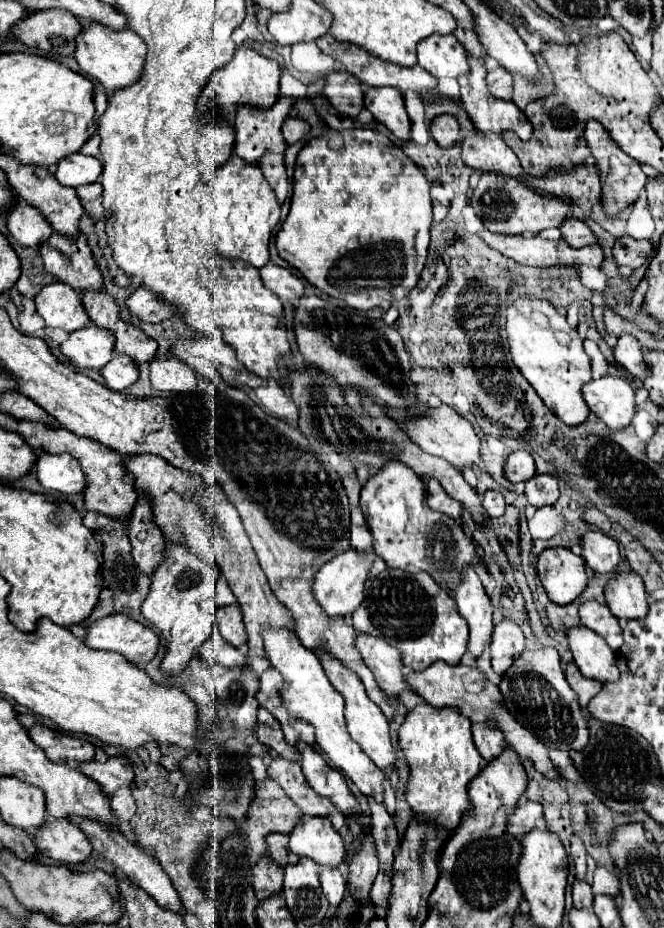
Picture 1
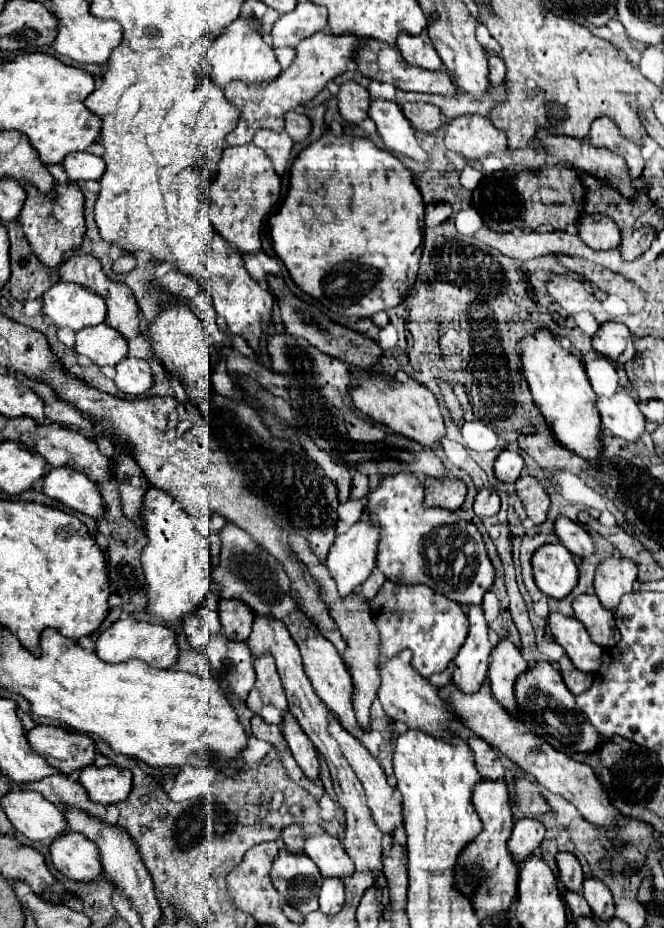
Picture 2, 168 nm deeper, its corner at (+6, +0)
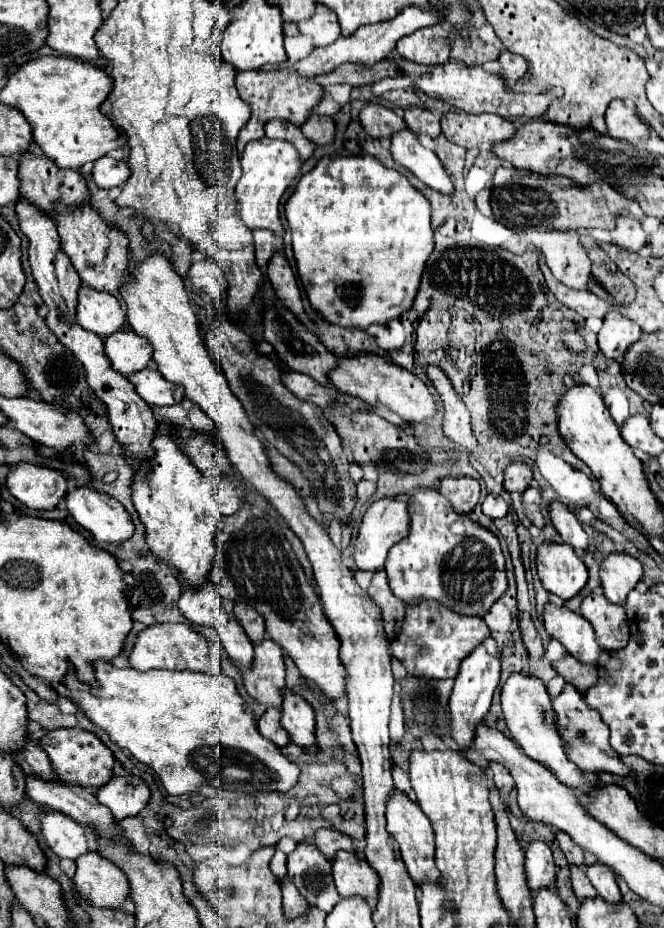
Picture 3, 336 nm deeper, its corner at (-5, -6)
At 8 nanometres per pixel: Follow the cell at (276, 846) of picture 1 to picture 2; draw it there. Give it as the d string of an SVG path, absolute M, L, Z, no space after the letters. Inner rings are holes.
M290 825L290 827L286 827L286 829L282 831L282 843L284 843L290 851L294 851L294 853L300 853L300 851L302 851L306 837L308 837L308 835L306 835L298 825Z

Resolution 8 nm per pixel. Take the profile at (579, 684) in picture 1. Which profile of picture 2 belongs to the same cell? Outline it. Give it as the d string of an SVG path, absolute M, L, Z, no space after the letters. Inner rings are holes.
M566 655L558 663L560 663L560 673L564 677L564 683L566 683L566 687L574 695L580 695L582 691L586 691L586 687L590 687L590 683L594 681L594 675L584 673L584 671L578 671Z

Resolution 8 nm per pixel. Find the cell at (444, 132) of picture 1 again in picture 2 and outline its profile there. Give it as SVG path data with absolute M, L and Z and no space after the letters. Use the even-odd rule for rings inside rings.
M406 103L402 107L402 113L412 123L416 131L424 133L436 133L442 127L442 113L436 105L428 103Z

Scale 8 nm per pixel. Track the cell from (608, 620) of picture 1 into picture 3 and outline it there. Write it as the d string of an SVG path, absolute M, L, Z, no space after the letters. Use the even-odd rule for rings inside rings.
M587 595L581 603L581 615L593 625L603 649L617 651L629 643L629 623L621 605L613 605L601 595Z

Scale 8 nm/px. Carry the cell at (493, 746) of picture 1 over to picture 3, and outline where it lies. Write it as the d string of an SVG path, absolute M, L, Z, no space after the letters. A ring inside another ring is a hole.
M489 763L489 773L491 773L493 783L497 785L497 789L501 789L505 793L509 793L513 789L513 777L505 767L501 767L497 763Z

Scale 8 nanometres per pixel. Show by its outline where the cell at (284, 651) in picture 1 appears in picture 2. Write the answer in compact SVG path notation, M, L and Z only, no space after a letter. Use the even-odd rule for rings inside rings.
M330 719L328 731L330 731L332 737L340 743L340 749L342 749L344 757L348 759L350 767L356 771L358 779L362 781L364 791L366 791L366 801L368 801L368 807L370 807L370 811L372 811L372 819L376 821L378 829L380 829L384 835L396 835L396 831L404 825L404 819L402 819L402 801L398 801L398 799L394 797L394 789L388 785L386 775L384 775L380 763L370 755L370 751L368 751L358 739L354 739L350 733L346 733L346 731L340 727L340 723L338 723L336 719Z

